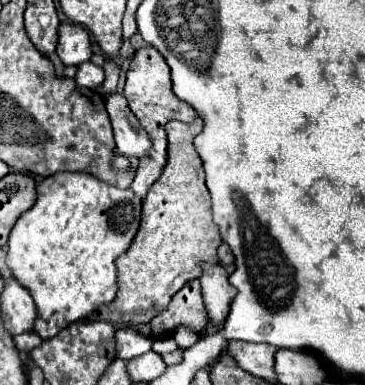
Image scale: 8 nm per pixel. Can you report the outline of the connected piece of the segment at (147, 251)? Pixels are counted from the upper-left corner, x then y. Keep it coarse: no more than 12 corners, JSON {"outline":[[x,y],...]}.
{"outline":[[169,122],[167,164],[117,258],[117,294],[87,320],[151,322],[219,262],[193,138]]}

